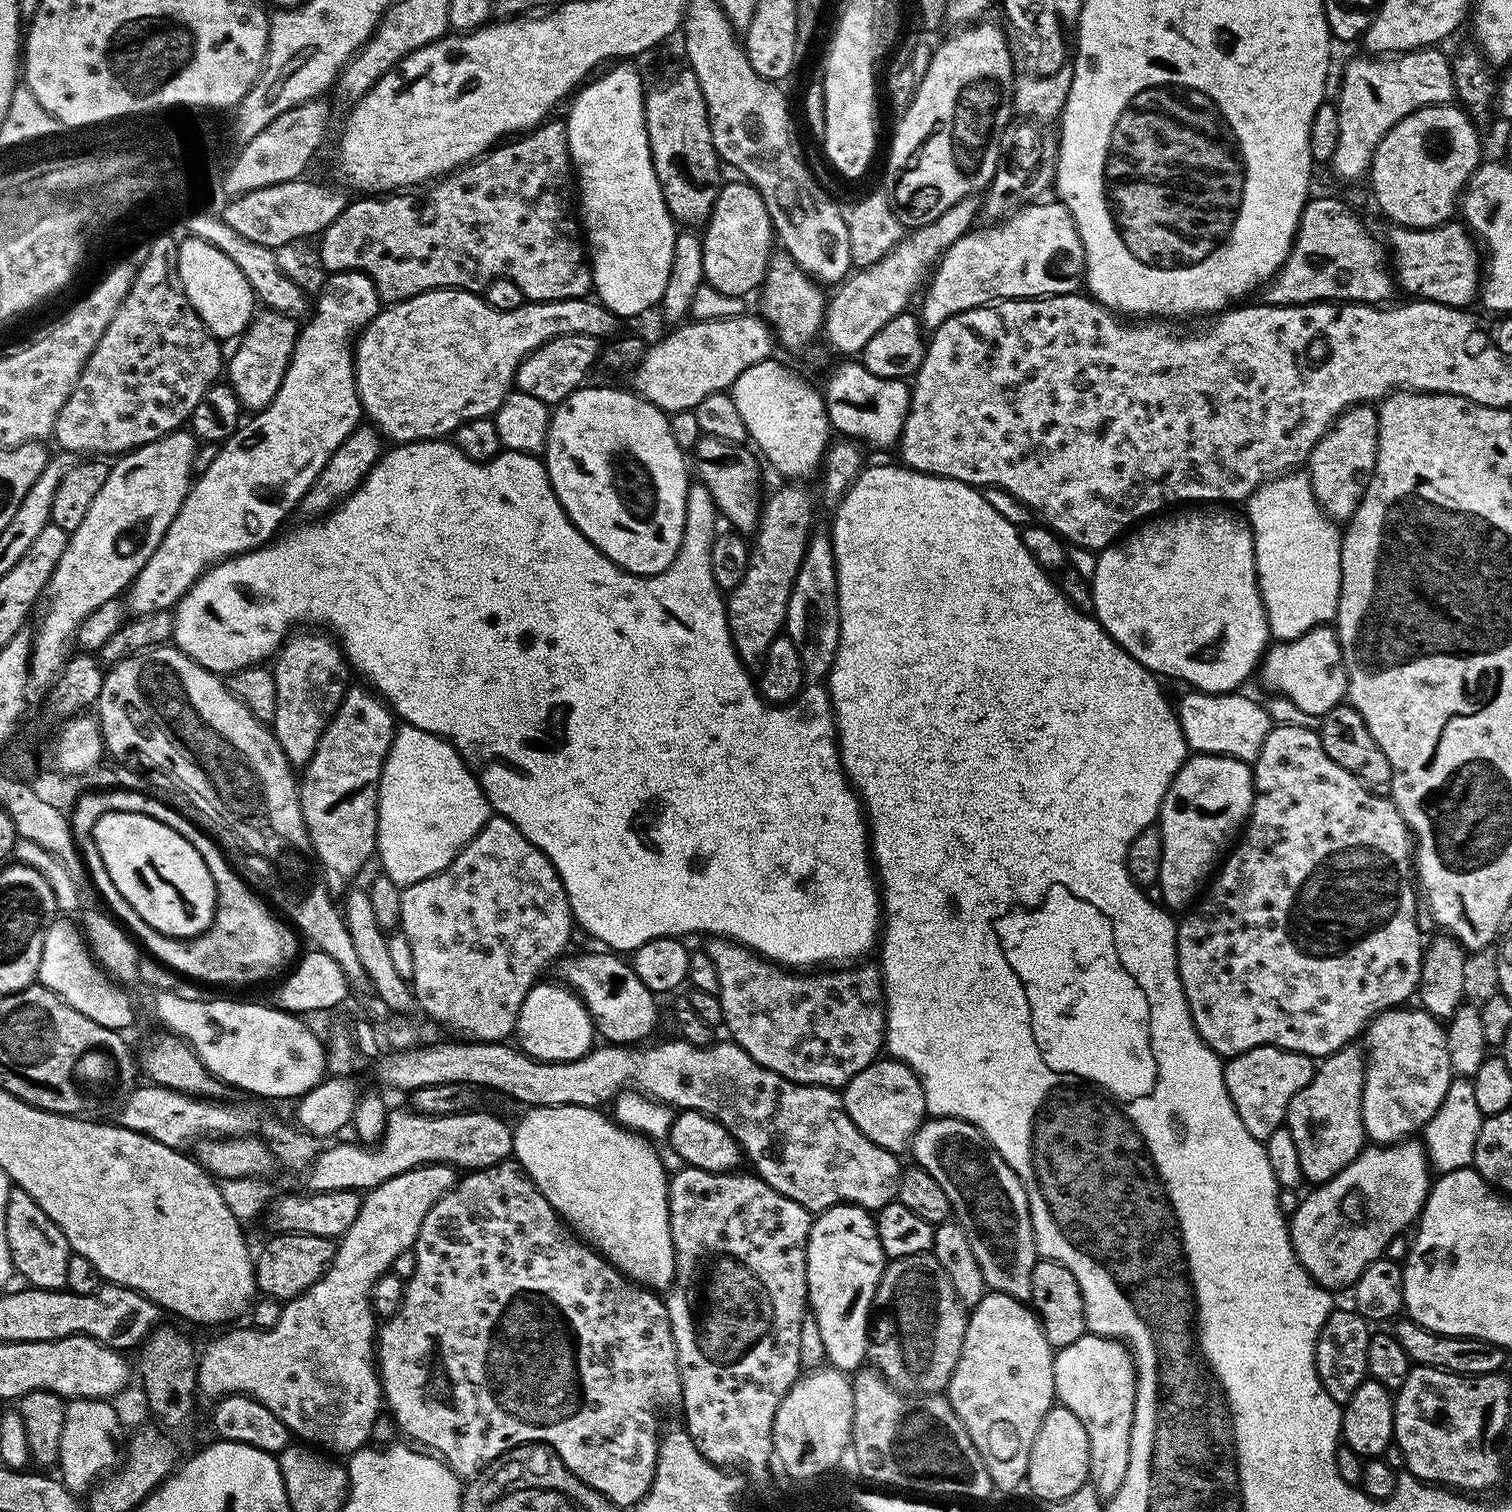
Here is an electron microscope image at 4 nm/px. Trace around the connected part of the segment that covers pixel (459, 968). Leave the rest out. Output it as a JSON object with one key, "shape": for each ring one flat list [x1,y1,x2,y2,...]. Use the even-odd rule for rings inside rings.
{"shape":[[493,815,482,826,482,830,469,842,461,852,438,874,430,878,422,878,422,882,414,882,408,888,403,889,400,895,400,928,408,939,408,952,412,955,412,976,410,983,416,994,416,1003,419,1011,425,1012,432,1020,461,1032,463,1039,468,1042,504,1042,516,1031,516,1019,519,1016,520,1007,533,985,541,979,540,971,547,964,555,965,565,955,564,947,572,936,574,921,572,918,572,907,568,901,566,890,560,881,560,875,554,870,554,866,542,854,540,848,535,848,504,816]]}

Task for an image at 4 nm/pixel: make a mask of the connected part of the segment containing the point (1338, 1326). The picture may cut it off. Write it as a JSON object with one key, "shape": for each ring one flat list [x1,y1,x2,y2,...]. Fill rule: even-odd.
{"shape":[[1337,1307,1326,1318,1322,1330,1316,1339,1316,1373,1330,1398,1338,1405,1345,1405,1349,1398,1362,1386,1362,1382,1369,1379,1366,1354,1370,1354,1370,1338,1373,1329,1369,1321,1359,1316,1351,1307]]}

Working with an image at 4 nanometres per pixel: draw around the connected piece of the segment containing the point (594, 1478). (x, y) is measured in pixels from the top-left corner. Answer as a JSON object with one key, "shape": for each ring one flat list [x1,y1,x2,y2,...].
{"shape":[[505,1162,495,1164,489,1168,469,1171,463,1175,448,1191,442,1199,436,1203,422,1218,422,1226,418,1230,418,1238,414,1245,416,1252,416,1265,412,1268,412,1277,408,1280,408,1285,404,1288,404,1297,400,1300,400,1309,389,1318,388,1321,381,1323,378,1328,378,1339,374,1344,374,1359,378,1365,378,1375,380,1377,380,1387,382,1389,382,1400,386,1405,386,1412,392,1415,394,1423,400,1427,400,1432,413,1445,427,1450,443,1459,444,1463,461,1478,471,1478,476,1476,487,1464,498,1459,501,1454,508,1452,511,1448,528,1446,535,1442,537,1445,547,1445,555,1452,556,1457,571,1470,584,1484,590,1485,595,1492,600,1492,612,1504,616,1504,622,1510,631,1509,640,1503,641,1498,648,1493,652,1485,652,1479,656,1473,656,1449,658,1447,658,1432,656,1436,656,1412,655,1408,668,1408,671,1404,679,1405,681,1403,680,1395,682,1394,682,1382,680,1381,680,1367,678,1366,678,1354,672,1341,672,1327,670,1326,670,1314,668,1313,667,1303,660,1300,655,1291,647,1286,641,1286,634,1280,628,1279,624,1273,617,1270,614,1265,608,1263,595,1248,589,1246,577,1233,573,1232,567,1224,561,1220,560,1215,553,1210,550,1202,538,1191,536,1185,532,1183,524,1174,523,1168,515,1162]]}

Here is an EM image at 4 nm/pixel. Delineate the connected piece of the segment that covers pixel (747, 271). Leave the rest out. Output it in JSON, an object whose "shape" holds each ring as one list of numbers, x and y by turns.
{"shape":[[747,182,739,183,723,185,703,229,703,279,709,288,744,298,747,292,755,293,764,283,764,271,774,251,774,229,758,190]]}

